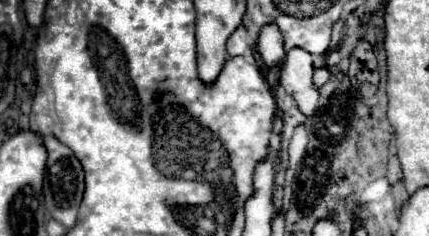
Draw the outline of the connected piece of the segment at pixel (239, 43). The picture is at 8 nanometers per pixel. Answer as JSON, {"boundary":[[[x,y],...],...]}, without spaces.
{"boundary":[[[240,25],[228,39],[228,55],[248,55],[250,53],[250,41],[248,41],[248,31],[244,25]]]}

